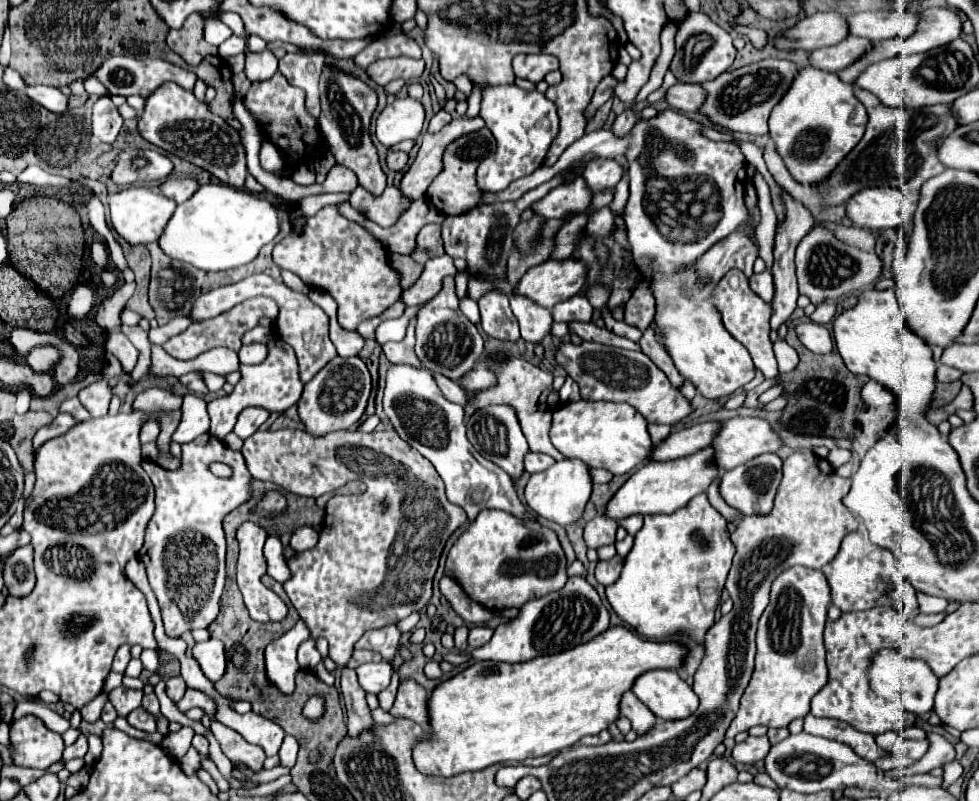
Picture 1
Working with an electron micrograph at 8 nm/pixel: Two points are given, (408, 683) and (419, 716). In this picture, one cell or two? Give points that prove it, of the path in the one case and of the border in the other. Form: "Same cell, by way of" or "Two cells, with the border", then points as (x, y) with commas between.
Same cell, by way of (414, 701)

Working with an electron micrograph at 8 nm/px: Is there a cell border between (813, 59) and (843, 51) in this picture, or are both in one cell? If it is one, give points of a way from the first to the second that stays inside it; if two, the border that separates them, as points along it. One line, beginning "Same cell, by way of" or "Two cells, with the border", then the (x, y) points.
Same cell, by way of (828, 52)

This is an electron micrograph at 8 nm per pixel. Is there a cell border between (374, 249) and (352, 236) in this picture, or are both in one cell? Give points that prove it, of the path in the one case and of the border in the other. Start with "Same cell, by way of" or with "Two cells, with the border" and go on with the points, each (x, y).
Same cell, by way of (368, 239)

